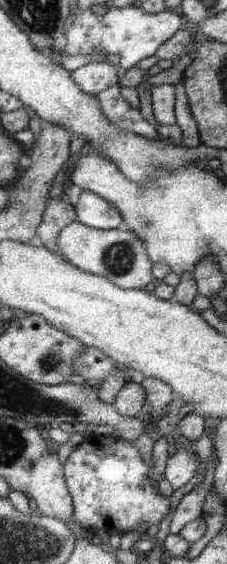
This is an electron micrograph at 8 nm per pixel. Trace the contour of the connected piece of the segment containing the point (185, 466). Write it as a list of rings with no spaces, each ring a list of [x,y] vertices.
[[[172,436],[169,439],[170,443],[174,445],[174,455],[168,457],[163,476],[175,490],[182,487],[190,477],[195,475],[196,463],[194,463],[192,453],[188,453],[187,449],[178,444]]]

